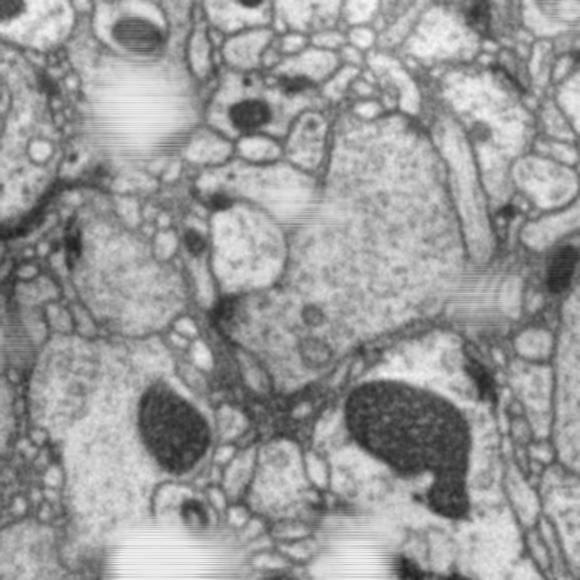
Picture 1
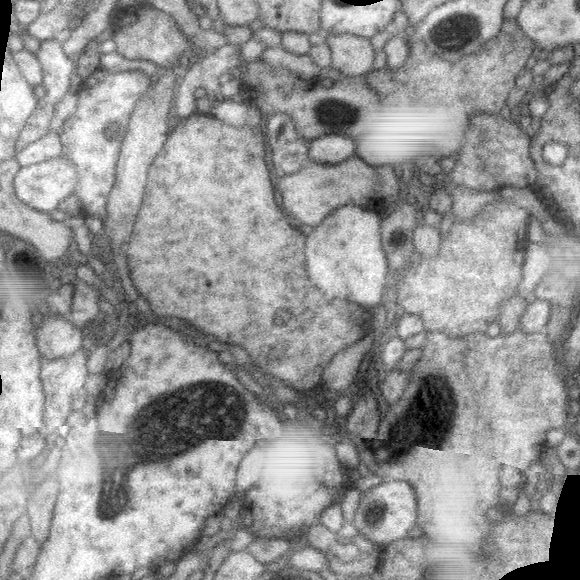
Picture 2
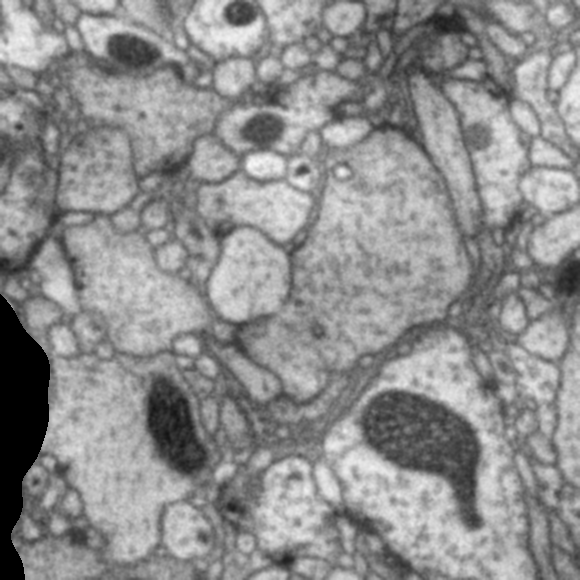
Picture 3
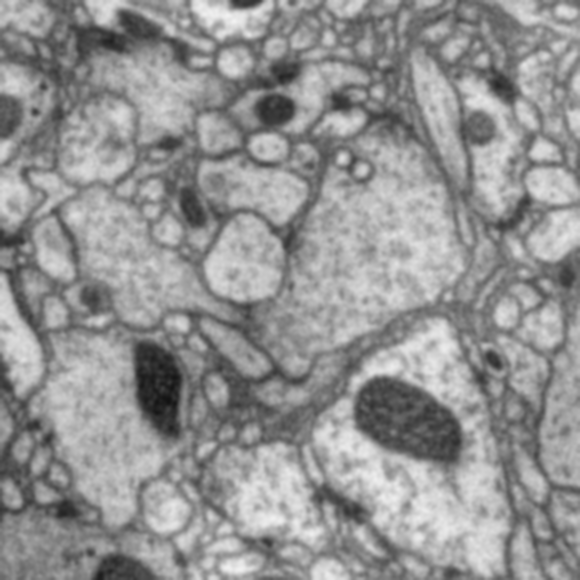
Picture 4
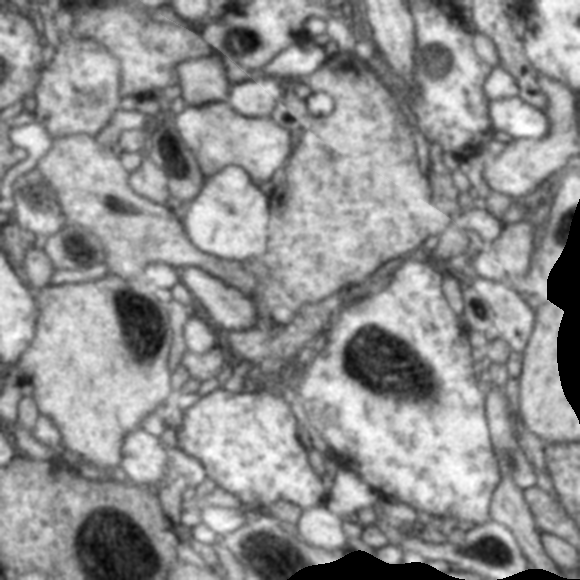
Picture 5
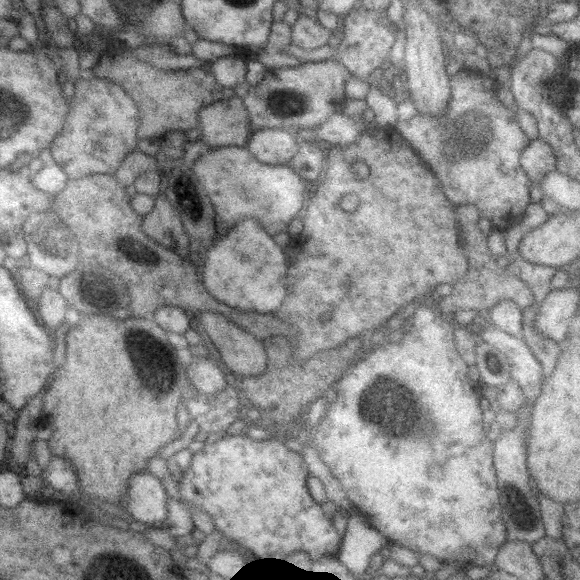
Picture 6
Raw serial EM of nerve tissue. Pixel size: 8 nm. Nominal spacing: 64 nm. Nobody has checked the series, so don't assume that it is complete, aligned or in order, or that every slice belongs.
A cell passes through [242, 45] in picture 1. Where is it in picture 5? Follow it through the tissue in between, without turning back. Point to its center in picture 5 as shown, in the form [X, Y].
[193, 3]

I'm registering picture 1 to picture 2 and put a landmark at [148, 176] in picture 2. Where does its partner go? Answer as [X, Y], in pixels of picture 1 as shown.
[445, 175]

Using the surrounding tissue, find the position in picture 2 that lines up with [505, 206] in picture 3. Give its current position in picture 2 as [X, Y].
[89, 200]

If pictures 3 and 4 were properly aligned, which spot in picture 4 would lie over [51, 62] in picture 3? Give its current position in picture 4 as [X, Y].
[57, 35]

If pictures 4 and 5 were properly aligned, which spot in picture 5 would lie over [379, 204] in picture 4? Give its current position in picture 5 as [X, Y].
[339, 137]

